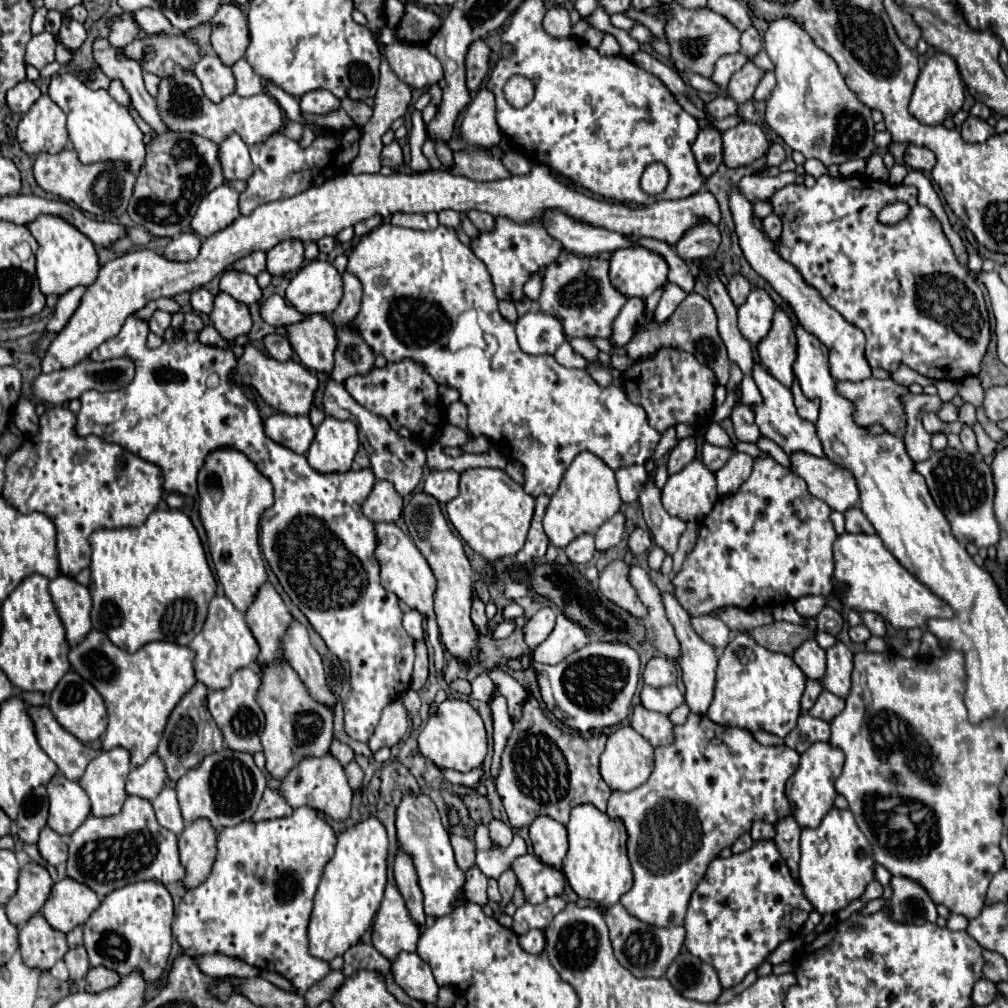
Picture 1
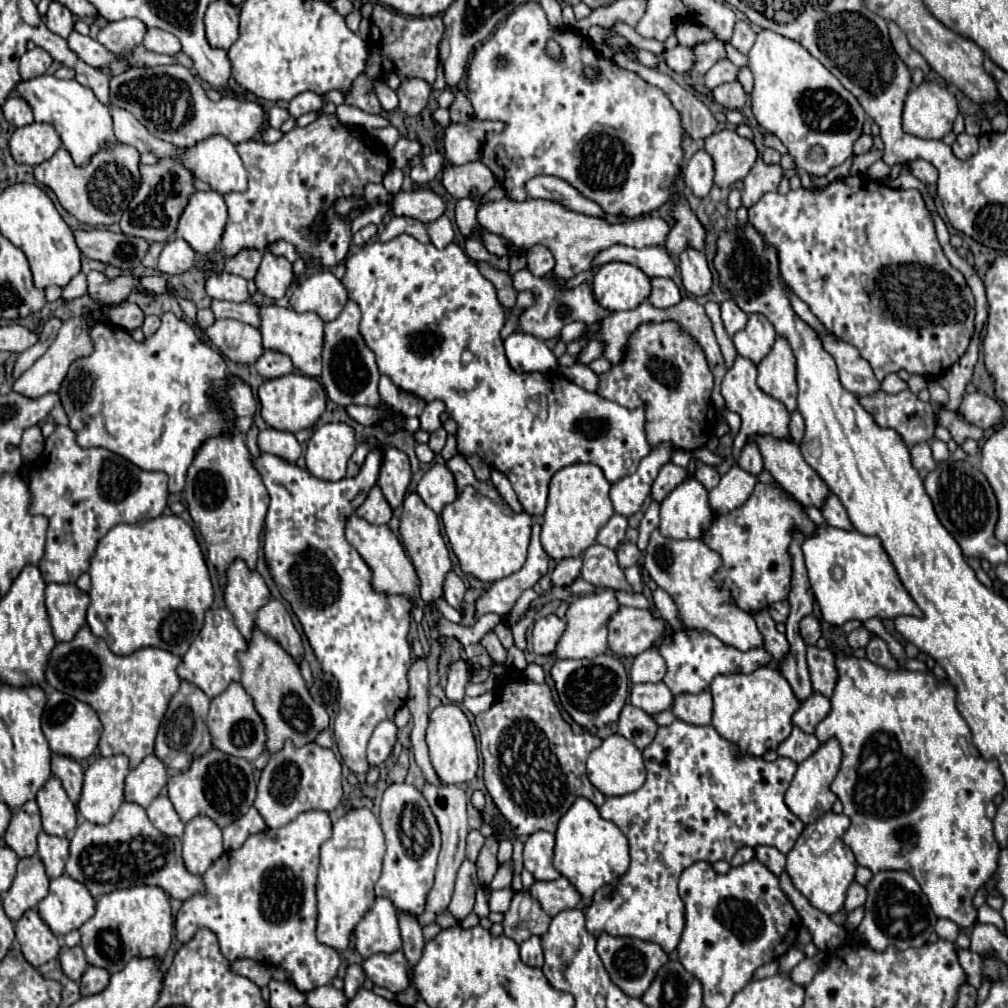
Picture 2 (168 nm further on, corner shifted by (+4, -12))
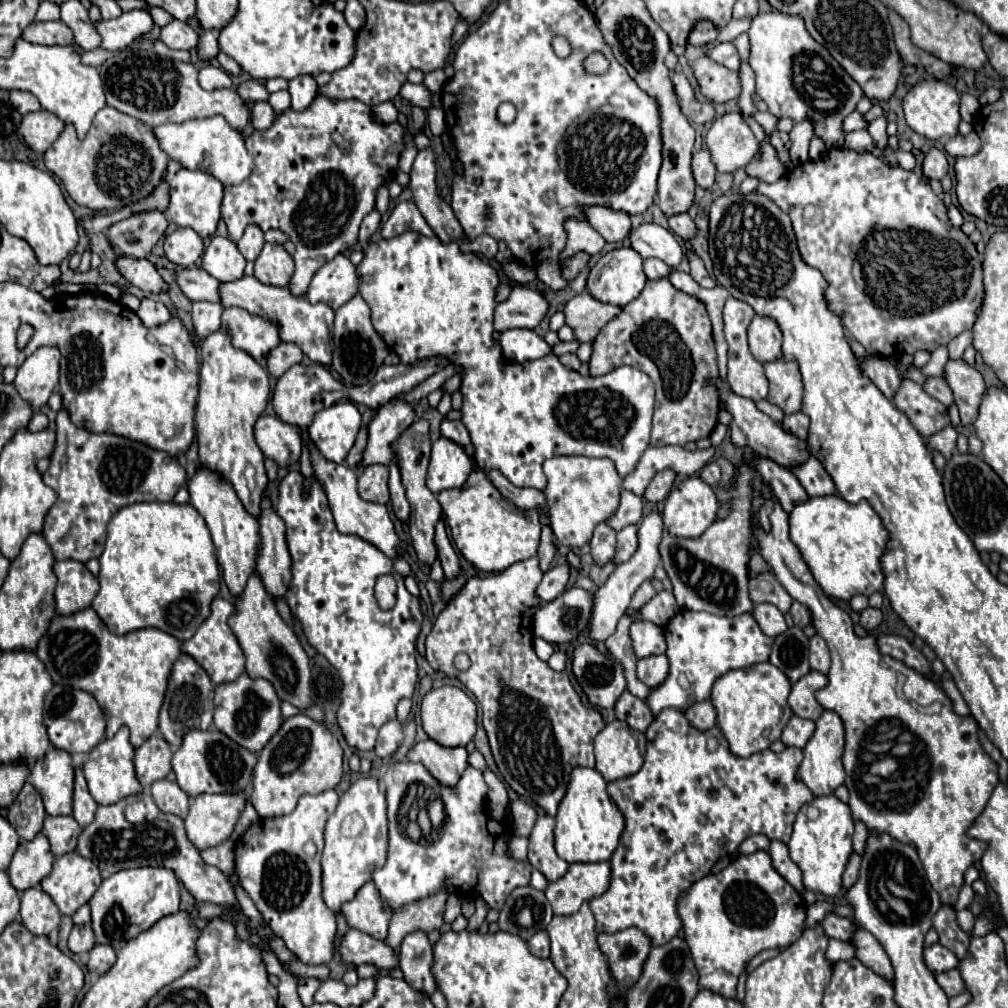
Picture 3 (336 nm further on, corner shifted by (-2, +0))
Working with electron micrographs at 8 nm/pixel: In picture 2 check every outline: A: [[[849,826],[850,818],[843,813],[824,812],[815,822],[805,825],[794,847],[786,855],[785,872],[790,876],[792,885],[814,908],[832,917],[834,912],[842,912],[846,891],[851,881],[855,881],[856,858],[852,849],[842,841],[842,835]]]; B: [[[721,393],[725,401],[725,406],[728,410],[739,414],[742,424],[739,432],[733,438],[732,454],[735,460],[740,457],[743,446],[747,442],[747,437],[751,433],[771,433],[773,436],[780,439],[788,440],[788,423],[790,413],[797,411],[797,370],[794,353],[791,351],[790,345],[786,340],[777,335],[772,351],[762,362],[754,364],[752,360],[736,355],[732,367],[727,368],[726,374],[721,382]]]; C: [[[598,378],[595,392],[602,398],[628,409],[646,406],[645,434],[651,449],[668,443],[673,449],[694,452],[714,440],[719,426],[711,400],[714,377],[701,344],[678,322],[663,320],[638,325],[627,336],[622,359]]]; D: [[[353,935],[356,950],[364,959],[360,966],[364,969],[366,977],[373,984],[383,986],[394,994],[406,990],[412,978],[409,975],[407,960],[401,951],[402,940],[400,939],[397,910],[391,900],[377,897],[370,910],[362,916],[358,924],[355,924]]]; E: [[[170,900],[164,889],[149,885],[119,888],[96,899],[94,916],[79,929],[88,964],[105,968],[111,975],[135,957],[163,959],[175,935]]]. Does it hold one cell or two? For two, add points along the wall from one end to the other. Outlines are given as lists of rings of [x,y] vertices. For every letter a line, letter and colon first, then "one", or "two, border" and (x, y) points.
A: one
B: two, border (757, 365), (756, 384), (763, 391), (777, 399), (789, 413)
C: one
D: two, border (400, 950), (397, 949), (389, 953), (374, 952), (363, 958)
E: one

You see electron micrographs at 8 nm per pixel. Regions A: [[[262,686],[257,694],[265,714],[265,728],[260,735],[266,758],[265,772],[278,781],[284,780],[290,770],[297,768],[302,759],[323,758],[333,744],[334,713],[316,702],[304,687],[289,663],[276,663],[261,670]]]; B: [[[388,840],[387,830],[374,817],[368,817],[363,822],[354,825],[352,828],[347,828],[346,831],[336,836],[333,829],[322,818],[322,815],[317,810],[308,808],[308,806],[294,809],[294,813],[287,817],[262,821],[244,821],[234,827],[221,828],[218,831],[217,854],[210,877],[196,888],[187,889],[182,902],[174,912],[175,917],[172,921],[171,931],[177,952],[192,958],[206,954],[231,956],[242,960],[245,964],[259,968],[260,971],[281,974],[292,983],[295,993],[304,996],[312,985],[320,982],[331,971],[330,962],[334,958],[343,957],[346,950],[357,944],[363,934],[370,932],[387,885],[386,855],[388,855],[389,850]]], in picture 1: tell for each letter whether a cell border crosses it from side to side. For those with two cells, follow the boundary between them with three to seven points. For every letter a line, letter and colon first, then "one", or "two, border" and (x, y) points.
A: one
B: two, border (337, 836), (333, 855), (325, 864), (318, 882), (306, 928), (308, 951), (329, 963)

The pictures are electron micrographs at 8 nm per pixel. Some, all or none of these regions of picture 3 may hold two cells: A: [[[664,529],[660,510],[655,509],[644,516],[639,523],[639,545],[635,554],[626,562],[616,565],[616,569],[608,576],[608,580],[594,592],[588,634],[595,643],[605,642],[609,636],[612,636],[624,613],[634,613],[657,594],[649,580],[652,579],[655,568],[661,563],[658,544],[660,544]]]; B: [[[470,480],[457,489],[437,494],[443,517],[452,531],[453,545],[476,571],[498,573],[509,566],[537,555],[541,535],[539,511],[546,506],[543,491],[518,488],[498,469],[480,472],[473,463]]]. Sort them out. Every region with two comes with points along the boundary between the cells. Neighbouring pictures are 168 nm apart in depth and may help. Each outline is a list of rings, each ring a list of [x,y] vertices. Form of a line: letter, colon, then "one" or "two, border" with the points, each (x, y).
A: two, border (648, 581), (646, 579), (635, 590), (627, 612)
B: two, border (487, 472), (487, 478), (504, 498), (507, 498), (521, 509), (533, 508), (538, 511)

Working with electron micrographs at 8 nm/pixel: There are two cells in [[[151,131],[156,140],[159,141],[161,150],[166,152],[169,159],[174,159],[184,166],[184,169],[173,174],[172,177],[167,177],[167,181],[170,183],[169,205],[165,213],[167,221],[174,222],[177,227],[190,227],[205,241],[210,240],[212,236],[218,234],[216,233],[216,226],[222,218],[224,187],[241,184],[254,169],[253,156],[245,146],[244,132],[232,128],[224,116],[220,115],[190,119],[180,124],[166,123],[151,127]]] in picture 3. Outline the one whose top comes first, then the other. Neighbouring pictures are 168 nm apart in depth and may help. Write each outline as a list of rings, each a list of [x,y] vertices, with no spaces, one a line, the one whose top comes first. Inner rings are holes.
[[[224,116],[195,118],[180,124],[166,123],[151,127],[151,131],[169,159],[180,162],[184,169],[202,170],[212,174],[224,187],[241,184],[254,169],[253,156],[245,146],[244,132],[232,128]]]
[[[182,169],[172,177],[167,177],[170,183],[169,205],[165,216],[167,221],[174,222],[177,227],[190,227],[196,231],[205,241],[217,235],[216,226],[222,215],[222,201],[224,196],[224,185],[212,174],[202,170]]]

